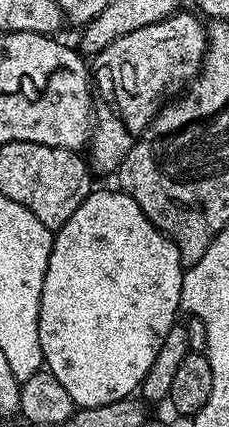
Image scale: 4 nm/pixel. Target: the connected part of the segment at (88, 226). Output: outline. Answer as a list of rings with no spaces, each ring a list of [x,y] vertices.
[[[107,189],[101,190],[100,193],[99,190],[93,191],[87,196],[85,203],[81,203],[81,207],[77,207],[77,211],[73,211],[69,220],[54,234],[39,304],[39,342],[46,368],[50,369],[57,383],[61,383],[65,391],[69,391],[69,395],[80,409],[92,409],[130,398],[145,379],[146,369],[153,367],[153,359],[157,359],[157,351],[161,351],[162,337],[176,328],[175,316],[181,313],[179,300],[185,266],[179,260],[179,248],[147,218],[145,211],[137,207],[130,195],[122,191],[114,192],[110,193]]]

